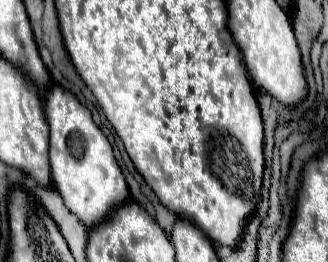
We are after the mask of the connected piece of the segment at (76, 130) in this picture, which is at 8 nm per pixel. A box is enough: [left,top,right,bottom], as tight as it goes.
[45,84,127,228]

